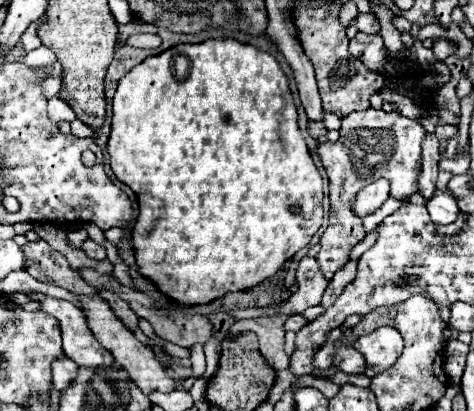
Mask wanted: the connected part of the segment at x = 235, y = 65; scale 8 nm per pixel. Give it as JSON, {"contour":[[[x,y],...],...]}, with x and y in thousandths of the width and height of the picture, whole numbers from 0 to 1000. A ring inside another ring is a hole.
{"contour":[[[435,97],[426,107],[380,107],[342,127],[338,136],[304,146],[278,165],[253,200],[241,229],[241,277],[228,336],[232,409],[253,443],[274,453],[291,477],[295,521],[278,555],[278,599],[287,618],[291,657],[304,676],[329,691],[329,701],[359,730],[384,745],[443,740],[468,725],[477,710],[527,706],[549,686],[578,672],[603,633],[612,633],[629,608],[650,599],[658,574],[679,550],[679,428],[671,423],[650,355],[629,311],[629,277],[616,248],[603,180],[595,175],[582,141],[570,131],[506,107],[498,97]]]}

